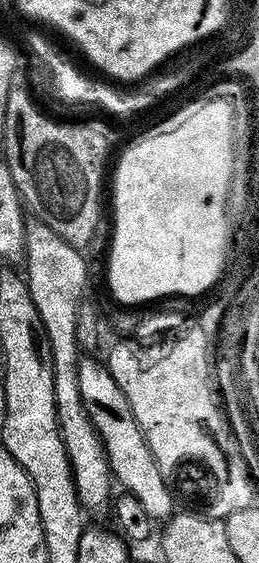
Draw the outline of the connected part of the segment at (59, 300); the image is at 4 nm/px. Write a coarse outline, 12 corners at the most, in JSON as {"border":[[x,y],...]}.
{"border":[[27,221],[27,289],[49,338],[57,422],[80,505],[112,503],[103,439],[77,386],[87,260]]}

